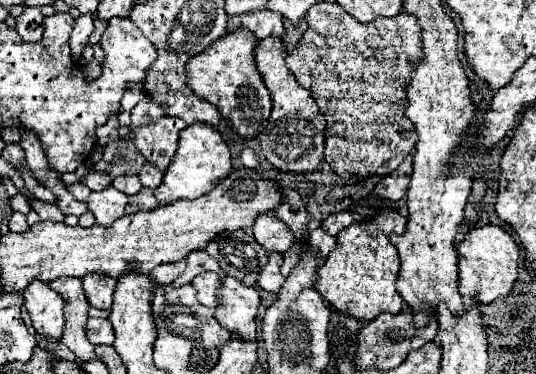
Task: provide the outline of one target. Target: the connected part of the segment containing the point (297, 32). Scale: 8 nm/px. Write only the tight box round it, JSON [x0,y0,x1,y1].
[284,19,306,53]

